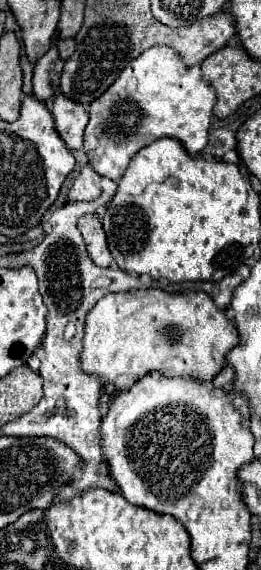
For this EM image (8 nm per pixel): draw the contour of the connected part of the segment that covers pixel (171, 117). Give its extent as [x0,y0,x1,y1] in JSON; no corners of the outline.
[84,44,216,182]

